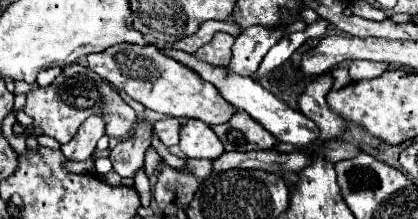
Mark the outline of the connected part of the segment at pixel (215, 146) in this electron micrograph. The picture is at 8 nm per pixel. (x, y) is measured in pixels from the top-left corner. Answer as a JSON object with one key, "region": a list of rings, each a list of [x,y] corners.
{"region":[[[188,119],[180,129],[180,149],[190,159],[218,159],[224,153],[216,133],[198,119]]]}

